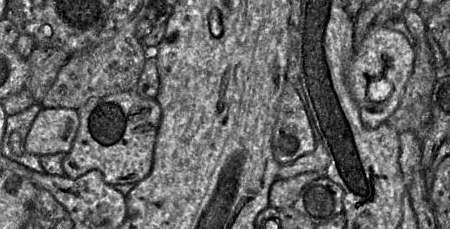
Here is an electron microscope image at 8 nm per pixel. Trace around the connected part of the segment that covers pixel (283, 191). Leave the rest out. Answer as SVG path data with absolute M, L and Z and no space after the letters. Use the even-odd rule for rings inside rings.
M307 172L293 178L277 179L269 192L269 206L278 210L292 207L302 190L313 181L325 176L321 172Z

